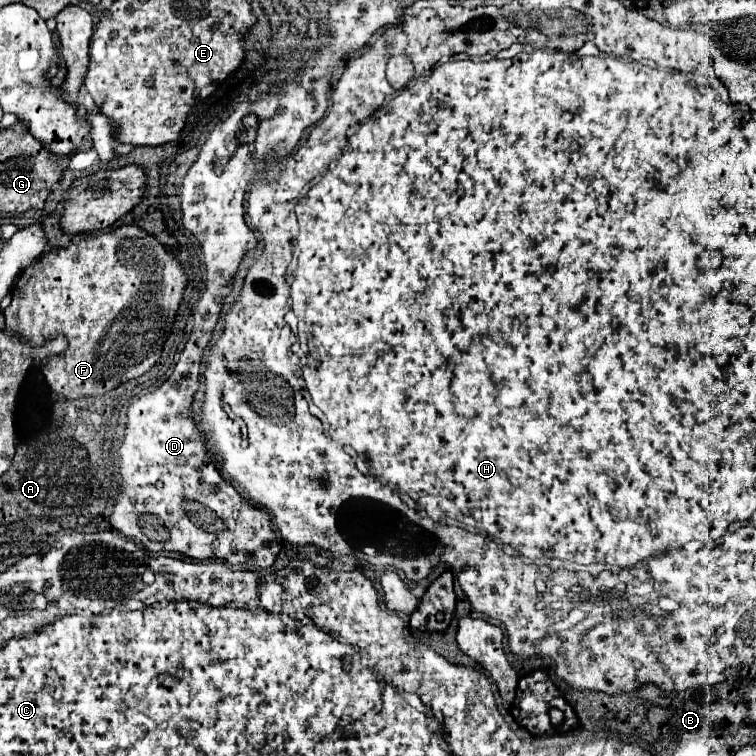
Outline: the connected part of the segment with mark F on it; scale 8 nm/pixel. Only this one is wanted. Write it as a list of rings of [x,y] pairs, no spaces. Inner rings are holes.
[[[127,224],[105,234],[93,234],[67,248],[51,248],[41,258],[35,258],[13,288],[13,302],[3,312],[5,328],[21,334],[31,346],[47,342],[57,332],[65,334],[69,340],[67,354],[49,358],[49,364],[43,368],[47,384],[57,396],[69,400],[103,396],[119,384],[143,376],[159,362],[187,282],[189,278],[183,266],[157,238],[135,224]]]

